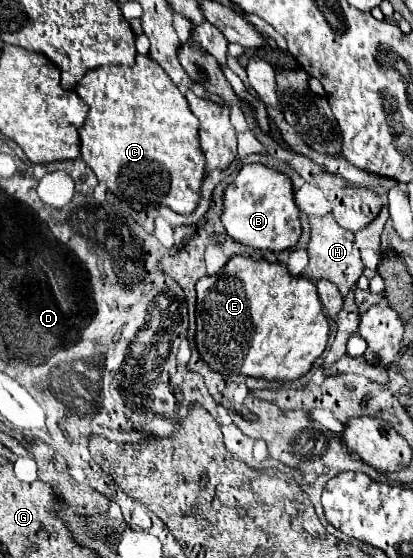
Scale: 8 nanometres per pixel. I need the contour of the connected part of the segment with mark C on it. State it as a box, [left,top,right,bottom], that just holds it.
[74,54,204,214]

